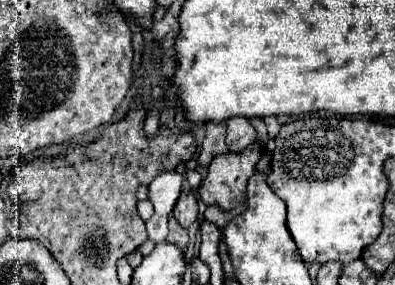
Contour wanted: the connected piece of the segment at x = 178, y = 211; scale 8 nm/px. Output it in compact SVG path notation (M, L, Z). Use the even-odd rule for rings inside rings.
M193 192L181 194L181 198L177 200L177 204L173 208L173 216L183 228L189 228L197 220L197 200L195 200Z

